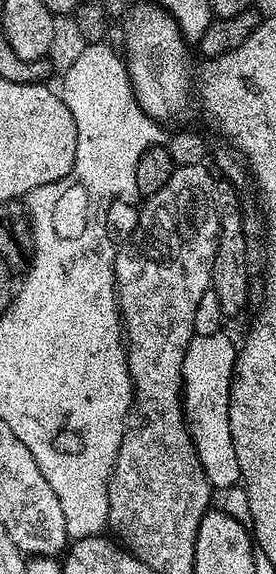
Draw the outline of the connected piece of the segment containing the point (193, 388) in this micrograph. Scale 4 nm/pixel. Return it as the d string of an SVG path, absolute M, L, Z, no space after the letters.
M223 332L212 336L194 335L186 350L182 365L182 396L186 408L187 425L192 427L194 446L206 478L215 488L228 488L239 483L239 466L231 448L228 408L230 385L234 379L234 365L239 347Z

